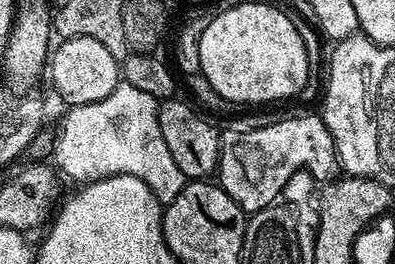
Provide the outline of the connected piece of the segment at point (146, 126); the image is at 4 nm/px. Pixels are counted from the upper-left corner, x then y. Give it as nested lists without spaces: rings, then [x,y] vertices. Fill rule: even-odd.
[[[120,83],[112,95],[96,103],[69,106],[53,147],[52,161],[57,172],[67,173],[72,180],[78,181],[74,183],[99,181],[112,175],[132,175],[148,183],[158,201],[169,203],[176,199],[188,178],[176,167],[164,143],[164,135],[160,135],[159,104],[159,98],[148,95],[148,91]]]

